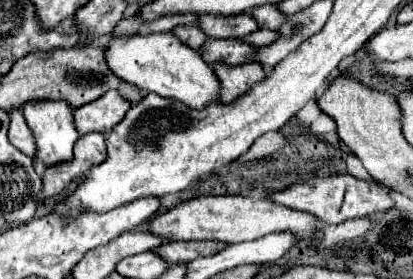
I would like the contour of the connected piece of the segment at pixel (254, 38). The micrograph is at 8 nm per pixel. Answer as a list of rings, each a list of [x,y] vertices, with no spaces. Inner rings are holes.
[[[255,30],[255,32],[247,34],[247,36],[243,36],[241,42],[253,44],[253,46],[261,46],[261,44],[265,44],[265,42],[269,44],[273,38],[275,38],[275,32],[271,32],[271,30]]]

